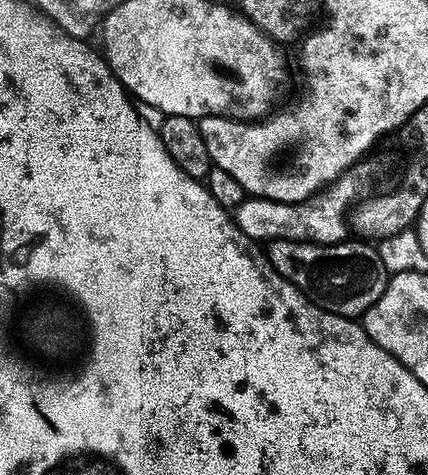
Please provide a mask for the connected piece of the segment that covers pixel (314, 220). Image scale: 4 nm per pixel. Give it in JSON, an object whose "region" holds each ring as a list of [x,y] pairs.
{"region":[[[342,173],[324,191],[297,204],[274,202],[261,196],[248,196],[234,209],[234,219],[242,234],[246,234],[254,242],[294,240],[298,244],[338,244],[350,236],[350,224],[346,217],[351,200],[352,176]]]}

